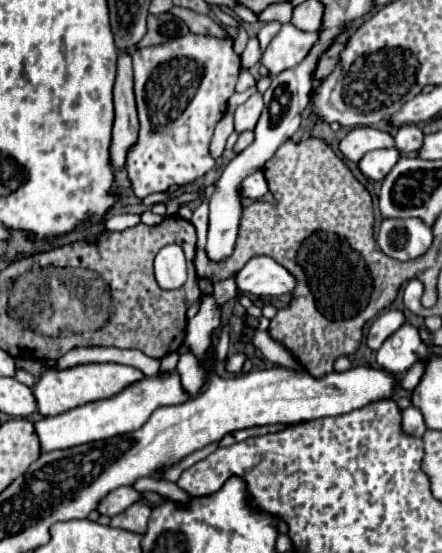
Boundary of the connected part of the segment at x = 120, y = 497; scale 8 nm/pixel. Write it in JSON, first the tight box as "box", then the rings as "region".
{"box":[99,487,141,517],"region":[[[119,487],[115,491],[111,491],[101,503],[99,503],[99,513],[107,515],[107,517],[115,517],[119,513],[123,513],[127,507],[131,507],[133,503],[141,501],[141,493],[133,487]]]}

